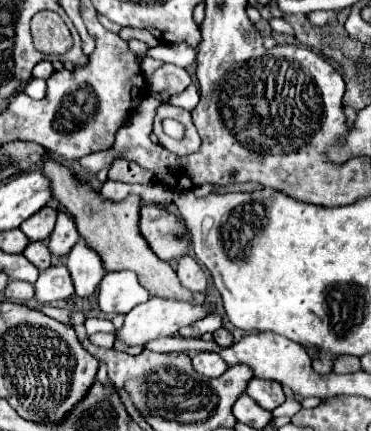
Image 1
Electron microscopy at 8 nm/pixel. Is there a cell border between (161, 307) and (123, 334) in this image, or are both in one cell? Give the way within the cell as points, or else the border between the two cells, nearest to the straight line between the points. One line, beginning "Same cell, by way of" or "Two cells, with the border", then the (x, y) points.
Same cell, by way of (142, 324)

